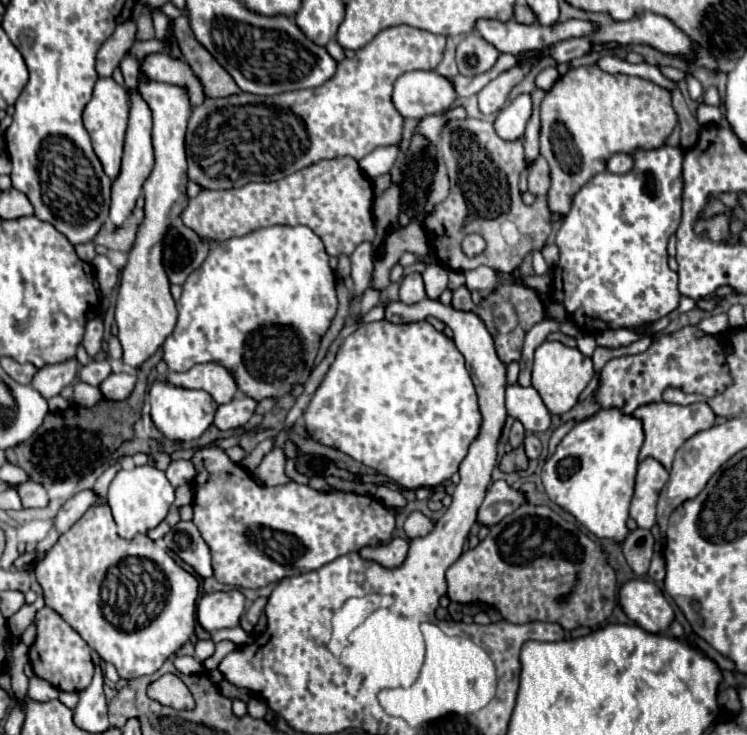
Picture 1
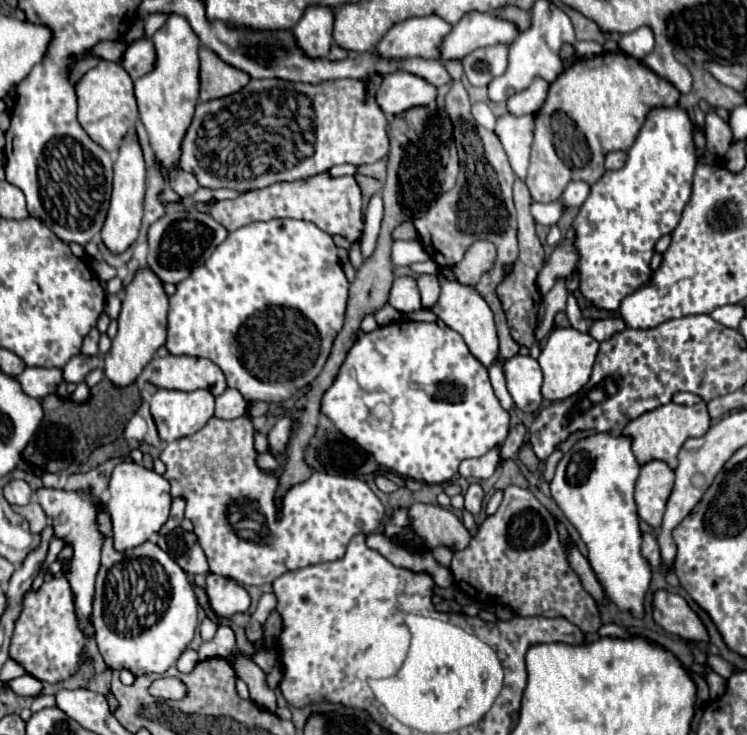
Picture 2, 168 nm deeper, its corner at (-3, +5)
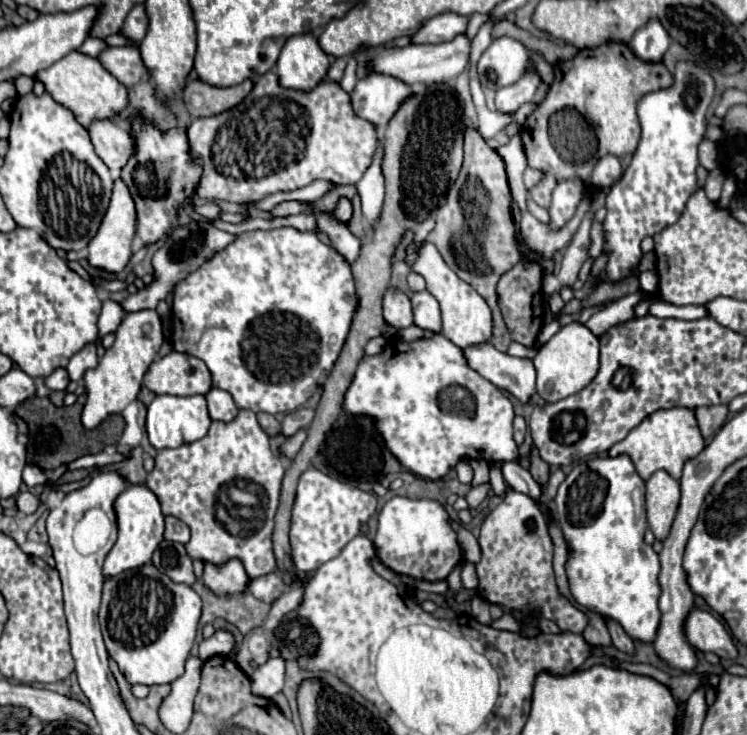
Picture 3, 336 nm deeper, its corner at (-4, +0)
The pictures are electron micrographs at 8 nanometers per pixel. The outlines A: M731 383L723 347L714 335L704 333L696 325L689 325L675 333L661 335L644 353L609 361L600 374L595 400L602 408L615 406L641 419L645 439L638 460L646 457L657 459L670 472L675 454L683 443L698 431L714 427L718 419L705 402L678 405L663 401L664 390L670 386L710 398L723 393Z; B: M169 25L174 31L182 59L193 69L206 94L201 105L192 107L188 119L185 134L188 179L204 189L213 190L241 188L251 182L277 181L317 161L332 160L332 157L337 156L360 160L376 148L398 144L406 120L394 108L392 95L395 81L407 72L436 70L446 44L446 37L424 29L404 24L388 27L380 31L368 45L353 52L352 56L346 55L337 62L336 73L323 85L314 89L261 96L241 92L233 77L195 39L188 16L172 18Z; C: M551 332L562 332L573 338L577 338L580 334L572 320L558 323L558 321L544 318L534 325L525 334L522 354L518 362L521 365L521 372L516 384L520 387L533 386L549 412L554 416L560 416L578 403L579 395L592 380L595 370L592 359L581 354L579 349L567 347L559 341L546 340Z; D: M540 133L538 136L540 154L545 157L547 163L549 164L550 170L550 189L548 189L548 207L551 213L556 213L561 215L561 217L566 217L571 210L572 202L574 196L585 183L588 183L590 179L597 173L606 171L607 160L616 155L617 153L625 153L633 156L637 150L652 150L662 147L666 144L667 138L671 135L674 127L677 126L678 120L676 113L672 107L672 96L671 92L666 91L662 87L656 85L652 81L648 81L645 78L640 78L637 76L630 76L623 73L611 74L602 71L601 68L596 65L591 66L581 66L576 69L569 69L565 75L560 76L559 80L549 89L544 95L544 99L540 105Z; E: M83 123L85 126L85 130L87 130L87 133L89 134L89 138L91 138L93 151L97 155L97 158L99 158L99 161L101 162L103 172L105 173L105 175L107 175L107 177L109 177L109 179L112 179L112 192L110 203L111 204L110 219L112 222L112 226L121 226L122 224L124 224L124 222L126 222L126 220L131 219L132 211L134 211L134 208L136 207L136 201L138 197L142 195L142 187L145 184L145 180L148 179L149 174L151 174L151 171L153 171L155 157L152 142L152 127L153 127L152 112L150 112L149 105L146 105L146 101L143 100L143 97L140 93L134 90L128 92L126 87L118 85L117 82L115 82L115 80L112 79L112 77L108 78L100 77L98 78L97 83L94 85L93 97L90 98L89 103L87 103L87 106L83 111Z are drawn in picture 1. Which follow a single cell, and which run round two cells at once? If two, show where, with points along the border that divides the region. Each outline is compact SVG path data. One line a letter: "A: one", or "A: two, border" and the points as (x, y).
A: two, border (661, 400), (641, 404), (634, 413)
B: two, border (240, 92), (226, 96), (206, 98)
C: two, border (546, 340), (533, 354), (530, 375), (530, 383), (532, 385)
D: one
E: two, border (128, 92), (127, 100), (129, 107), (123, 138), (121, 163), (116, 177), (112, 180)

